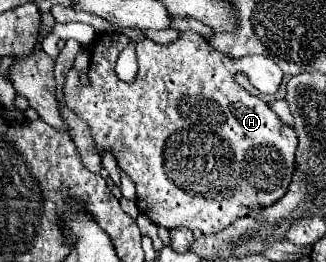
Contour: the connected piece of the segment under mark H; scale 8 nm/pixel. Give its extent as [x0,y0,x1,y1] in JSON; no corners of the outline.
[63,31,297,235]

